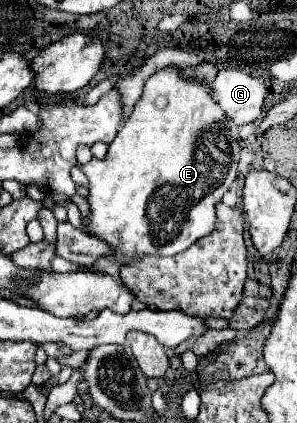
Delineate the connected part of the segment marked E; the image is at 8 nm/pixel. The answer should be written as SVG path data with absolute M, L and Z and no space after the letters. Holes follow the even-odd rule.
M165 68L165 70L159 70L155 76L151 76L145 82L143 94L137 100L137 104L133 108L133 114L119 128L119 134L109 144L107 156L103 160L93 158L87 164L79 164L79 168L83 170L83 174L89 180L89 196L85 198L89 202L89 214L83 218L83 224L87 226L87 232L91 236L101 238L103 242L109 242L109 246L113 246L111 258L115 262L119 262L123 256L127 256L127 258L143 258L145 254L151 254L151 256L175 256L175 254L187 250L193 242L197 242L199 238L203 238L205 234L209 234L213 230L213 224L215 224L215 204L221 202L223 194L231 188L231 184L233 184L233 180L237 176L237 164L239 164L239 156L237 154L241 150L241 140L237 136L237 126L227 122L223 110L211 100L211 88L209 86L205 86L205 84L201 84L197 80L183 80L179 76L179 70L181 68ZM149 208L153 208L153 214L151 214L153 218L147 214Z

